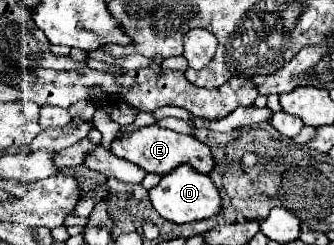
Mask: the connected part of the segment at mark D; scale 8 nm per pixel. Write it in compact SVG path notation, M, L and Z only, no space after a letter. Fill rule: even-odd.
M181 165L181 169L173 169L173 173L167 173L161 177L161 183L149 191L149 199L153 203L153 209L171 223L191 223L215 217L221 213L221 195L211 181L209 175L197 173L195 169L189 169L189 165Z

